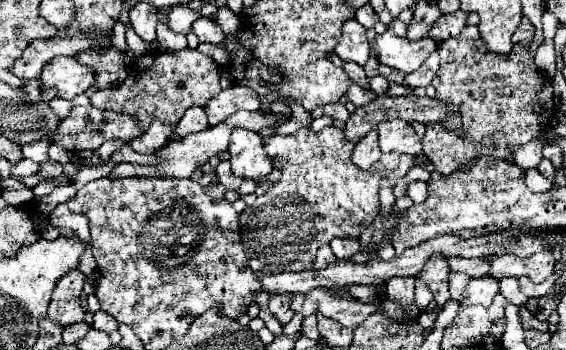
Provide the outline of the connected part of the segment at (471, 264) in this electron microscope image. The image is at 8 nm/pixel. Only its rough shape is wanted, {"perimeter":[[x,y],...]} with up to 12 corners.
{"perimeter":[[450,258],[452,272],[488,276],[486,258]]}

